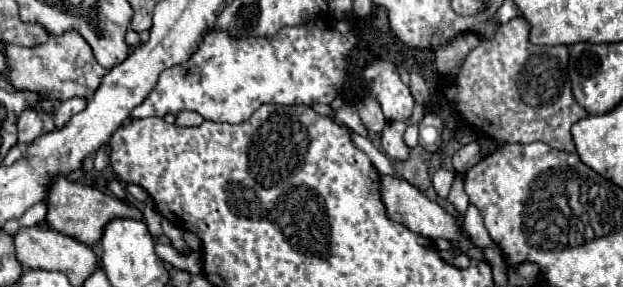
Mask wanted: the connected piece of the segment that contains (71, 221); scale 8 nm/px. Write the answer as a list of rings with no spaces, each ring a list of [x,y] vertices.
[[[64,176],[52,178],[48,194],[42,202],[48,206],[46,224],[52,230],[66,234],[66,236],[70,236],[82,244],[88,244],[88,246],[92,246],[100,240],[100,232],[104,230],[104,224],[108,224],[108,220],[112,220],[112,216],[132,216],[132,218],[140,216],[140,220],[142,220],[142,212],[138,208],[134,208],[132,204],[122,202],[114,196],[108,196],[108,194],[104,194],[92,186],[70,182]]]

